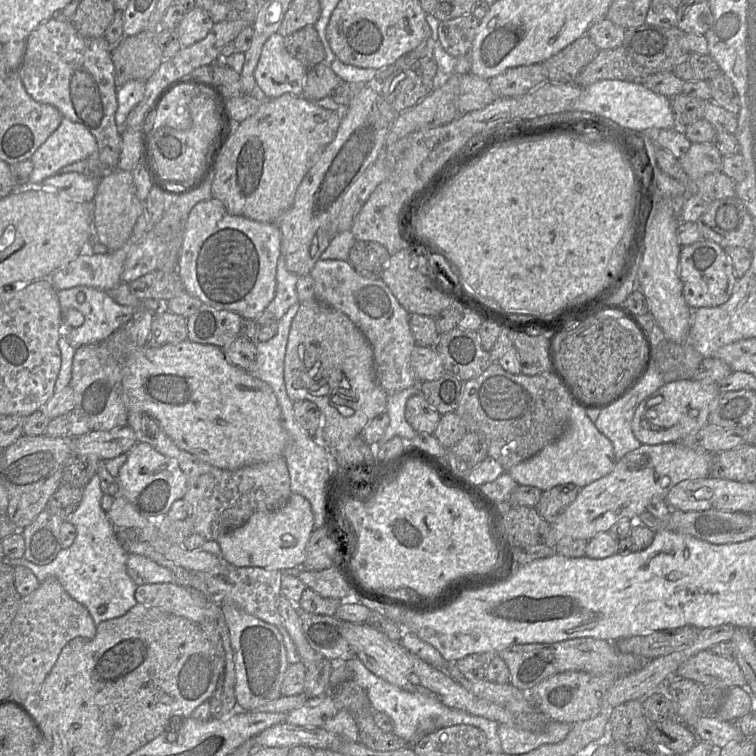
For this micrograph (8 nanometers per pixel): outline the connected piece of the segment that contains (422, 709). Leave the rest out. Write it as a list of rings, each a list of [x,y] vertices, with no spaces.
[[[357,657],[347,662],[338,663],[345,663],[352,671],[352,680],[365,690],[373,710],[387,714],[393,721],[392,732],[408,743],[415,744],[425,735],[435,730],[464,724],[475,726],[483,731],[486,736],[486,746],[489,752],[502,753],[501,742],[498,736],[498,722],[447,707],[433,694],[413,693],[392,685],[373,674]]]

